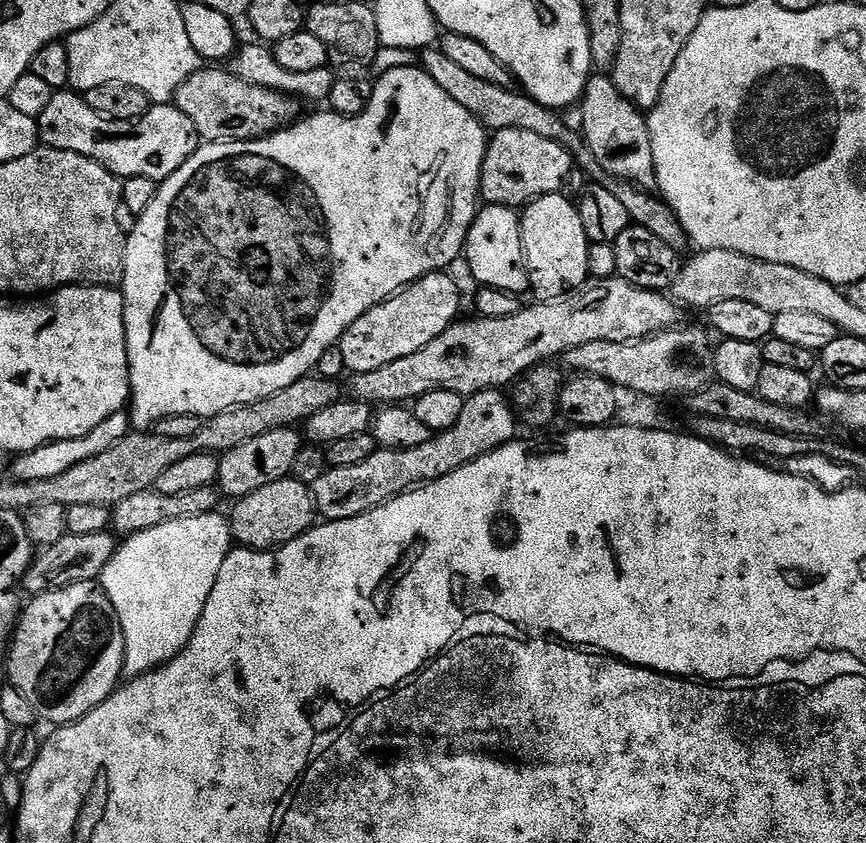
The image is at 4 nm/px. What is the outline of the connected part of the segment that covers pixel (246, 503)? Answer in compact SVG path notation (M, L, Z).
M291 478L270 482L270 486L262 486L262 490L239 497L233 504L236 505L230 515L232 538L241 548L275 550L301 536L318 520L311 487Z

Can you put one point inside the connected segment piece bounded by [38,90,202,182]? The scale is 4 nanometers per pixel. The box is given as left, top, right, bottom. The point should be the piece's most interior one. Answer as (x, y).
(158, 144)

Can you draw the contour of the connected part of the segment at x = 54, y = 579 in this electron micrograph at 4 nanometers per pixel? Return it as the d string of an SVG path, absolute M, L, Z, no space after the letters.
M105 530L98 534L74 534L58 538L54 546L40 548L32 557L32 564L26 570L22 588L29 597L40 596L44 592L53 592L78 582L99 581L104 575L106 566L114 558L118 540L111 531Z

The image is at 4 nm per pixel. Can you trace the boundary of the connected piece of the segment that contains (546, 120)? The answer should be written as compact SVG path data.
M438 46L423 49L419 53L418 60L424 72L430 74L430 78L434 82L438 82L438 86L442 86L442 90L446 90L446 94L450 94L450 98L454 98L454 102L458 102L458 106L470 110L470 114L474 114L474 118L478 118L485 129L491 130L493 133L502 130L530 130L530 134L550 138L550 142L558 142L568 149L572 153L575 163L589 177L600 178L605 175L602 166L585 145L581 133L579 131L571 132L567 122L560 117L563 115L559 111L542 106L536 100L531 100L523 91L494 86L490 82L482 82L482 78L474 78L474 74L461 70L454 61L446 58L446 54L442 54L442 50Z

